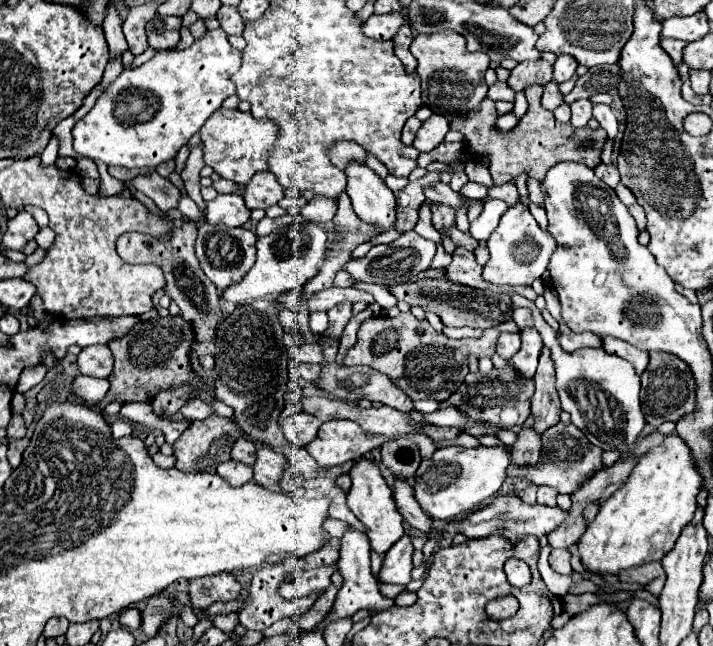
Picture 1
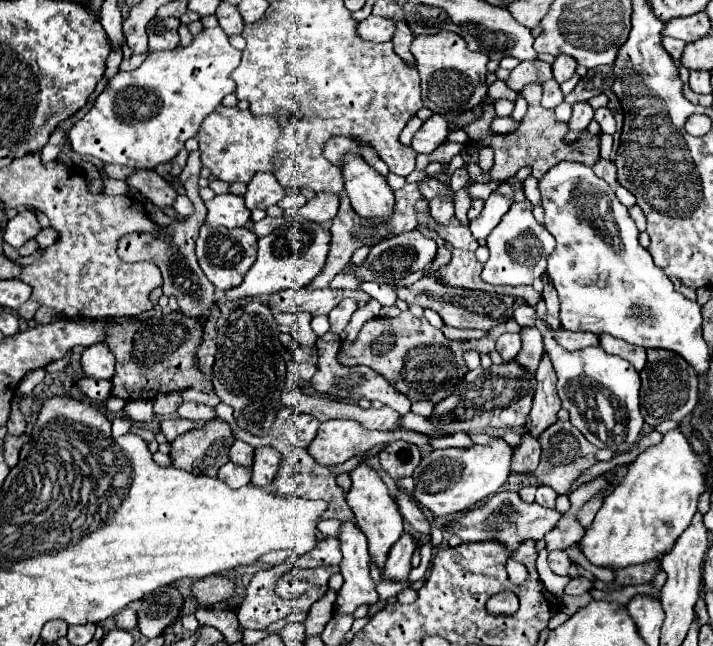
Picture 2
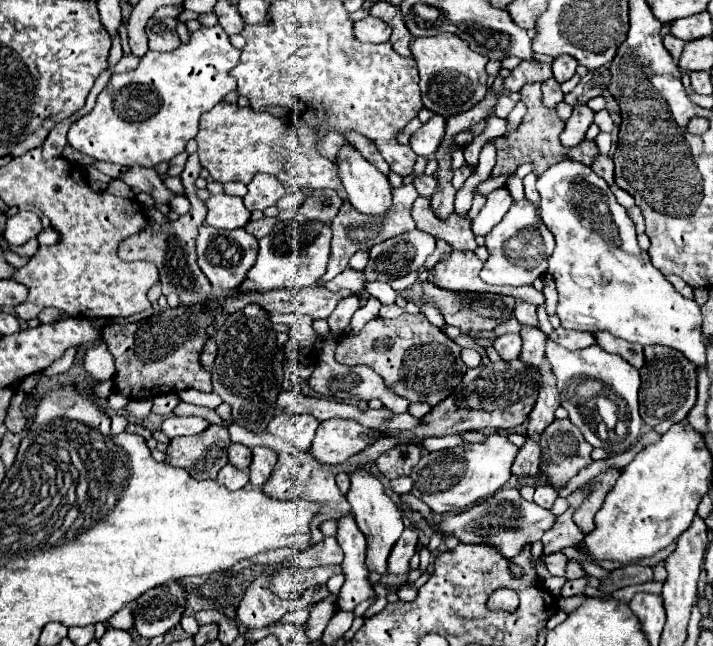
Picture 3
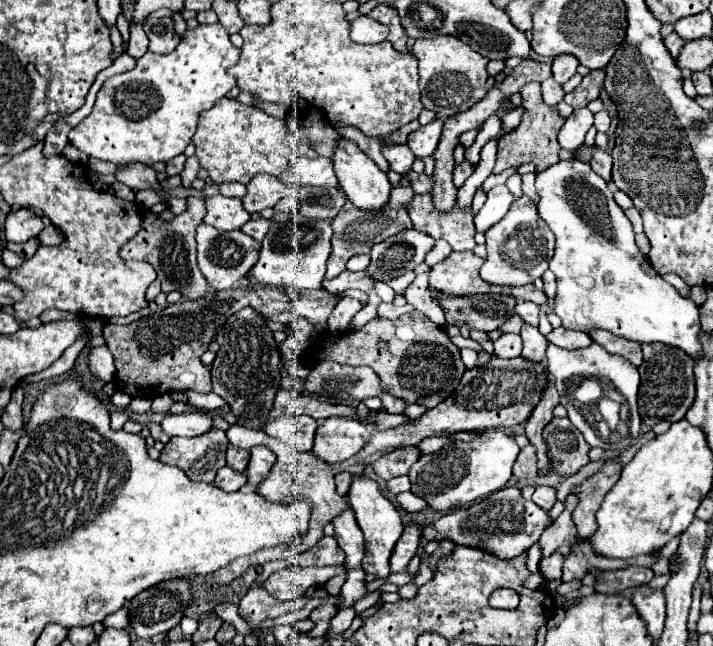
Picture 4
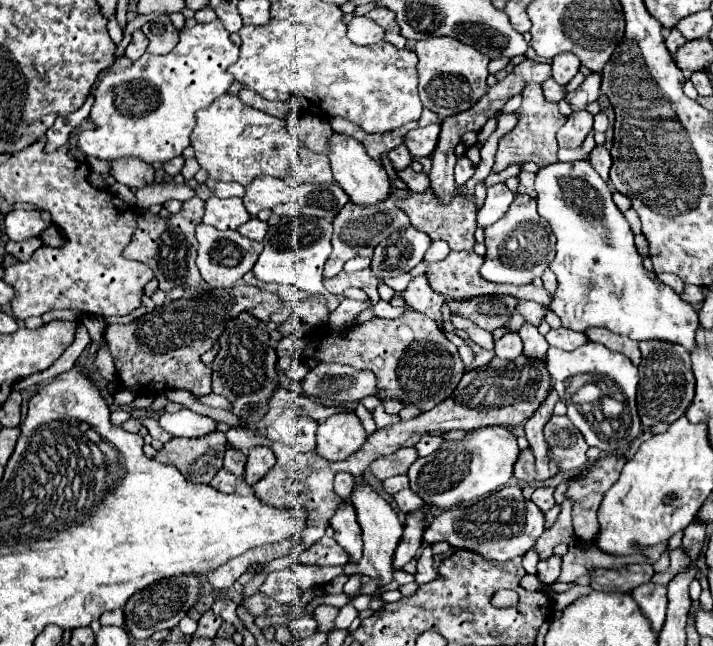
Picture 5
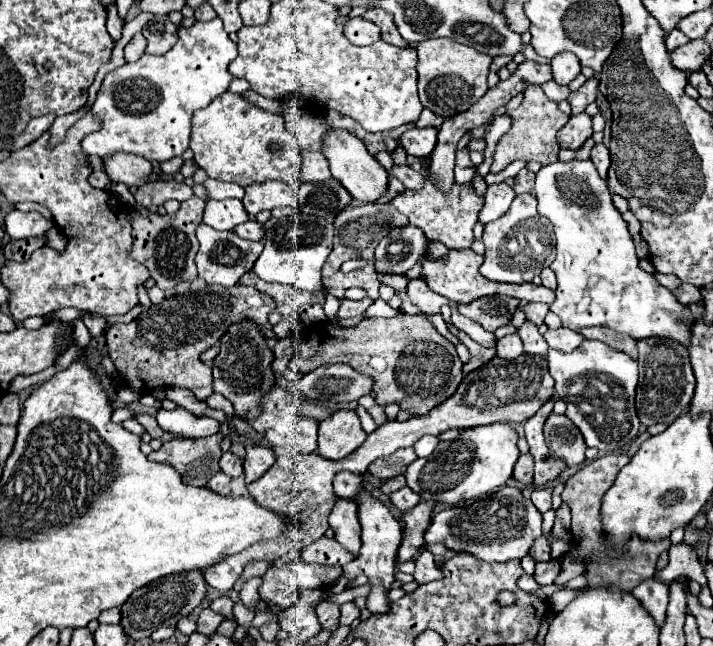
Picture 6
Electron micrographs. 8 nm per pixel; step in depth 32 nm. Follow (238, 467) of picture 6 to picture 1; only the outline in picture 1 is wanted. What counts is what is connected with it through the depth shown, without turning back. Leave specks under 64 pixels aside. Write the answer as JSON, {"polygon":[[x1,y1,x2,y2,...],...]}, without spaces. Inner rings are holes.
{"polygon":[[248,438,236,440,236,444,232,448,232,460,252,466,254,460,256,460,256,444,252,440,248,440]]}

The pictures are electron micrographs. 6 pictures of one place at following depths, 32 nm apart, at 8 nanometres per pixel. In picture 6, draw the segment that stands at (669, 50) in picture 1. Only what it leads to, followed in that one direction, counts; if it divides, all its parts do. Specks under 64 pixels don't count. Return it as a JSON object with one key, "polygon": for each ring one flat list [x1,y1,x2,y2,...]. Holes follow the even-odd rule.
{"polygon":[[674,28,674,30,666,36,666,46,668,46,670,52,674,52,678,46,682,46,682,44,686,44,686,42,688,42,688,38,686,38,678,28]]}

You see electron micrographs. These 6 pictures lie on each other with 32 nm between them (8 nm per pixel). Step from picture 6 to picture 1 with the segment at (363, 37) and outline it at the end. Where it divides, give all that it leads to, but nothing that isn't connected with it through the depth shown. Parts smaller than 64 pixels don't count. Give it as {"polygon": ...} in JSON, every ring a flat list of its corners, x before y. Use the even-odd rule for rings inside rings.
{"polygon":[[406,10,402,12,392,12,392,14,382,14,382,16,370,16,364,22,364,34,376,40,390,40,404,24,410,24,410,18]]}

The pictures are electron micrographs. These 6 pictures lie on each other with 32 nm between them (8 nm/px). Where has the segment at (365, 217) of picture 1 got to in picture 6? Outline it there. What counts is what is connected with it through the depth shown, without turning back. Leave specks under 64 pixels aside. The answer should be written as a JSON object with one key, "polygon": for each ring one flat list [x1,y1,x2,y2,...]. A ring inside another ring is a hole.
{"polygon":[[328,130,328,136,324,138,324,156,330,162,332,176,348,190,352,200,358,202,376,202,382,198,388,190,388,172,380,166,376,158,372,158,366,150,366,146,350,132,346,130]]}

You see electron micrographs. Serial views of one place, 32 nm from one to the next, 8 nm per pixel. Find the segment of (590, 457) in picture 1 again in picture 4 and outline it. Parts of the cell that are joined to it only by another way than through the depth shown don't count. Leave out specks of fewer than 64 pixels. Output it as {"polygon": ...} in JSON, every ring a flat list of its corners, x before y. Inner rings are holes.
{"polygon":[[554,418,542,436,548,446,552,474,568,478,590,462,590,446,568,418]]}

